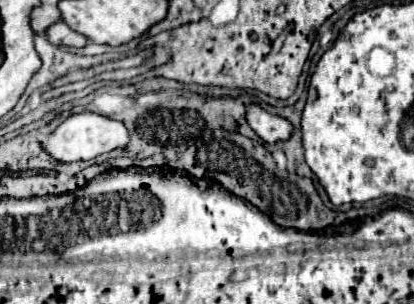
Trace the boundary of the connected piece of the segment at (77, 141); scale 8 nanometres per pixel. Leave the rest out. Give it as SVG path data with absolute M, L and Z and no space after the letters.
M79 113L79 115L67 117L55 129L55 133L47 141L43 141L43 145L45 145L47 153L51 157L55 157L57 161L63 161L63 163L91 161L113 149L125 149L129 145L129 131L127 131L125 123L121 123L121 121L97 115L97 113Z

